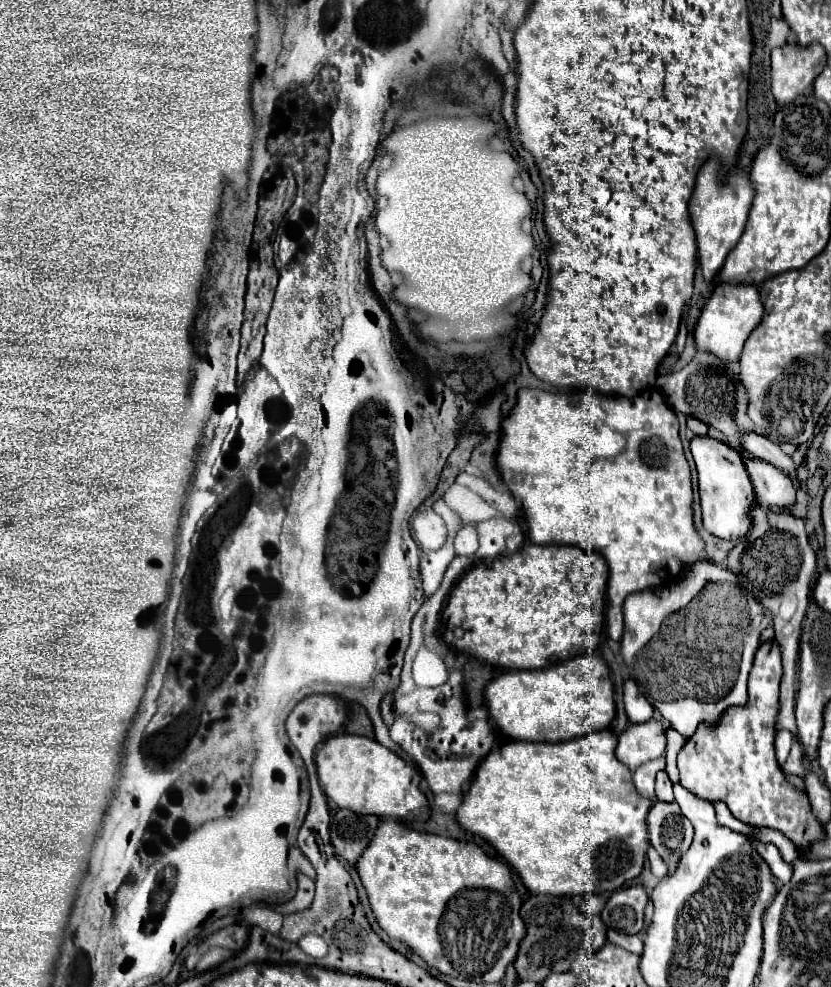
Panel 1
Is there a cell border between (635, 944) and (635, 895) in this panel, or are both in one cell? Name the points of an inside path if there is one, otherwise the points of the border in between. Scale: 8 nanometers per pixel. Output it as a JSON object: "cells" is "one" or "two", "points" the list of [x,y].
{"cells":"two","points":[[607,929],[615,929],[615,931],[621,931],[621,933],[626,933],[627,935],[635,935],[644,931]]}

